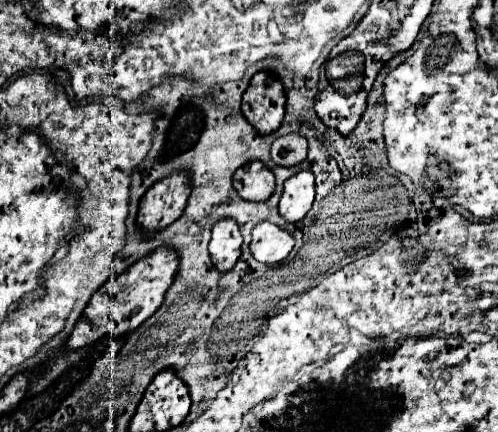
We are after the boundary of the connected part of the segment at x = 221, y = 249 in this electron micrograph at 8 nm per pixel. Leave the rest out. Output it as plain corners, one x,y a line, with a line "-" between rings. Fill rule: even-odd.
222,219
212,227
210,255
218,271
228,271
236,265
240,257
242,235
234,219

